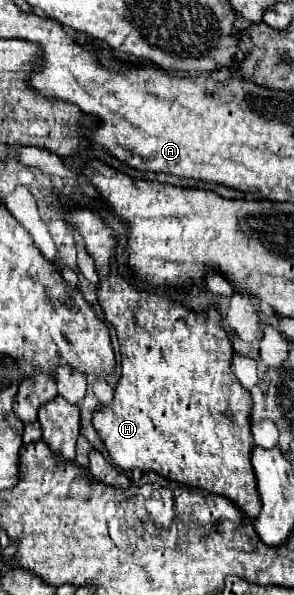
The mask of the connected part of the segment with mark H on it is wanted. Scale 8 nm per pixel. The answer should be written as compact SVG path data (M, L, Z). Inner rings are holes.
M78 208L70 210L66 220L84 236L86 250L94 258L96 272L100 276L98 302L106 320L114 326L120 342L122 376L118 380L112 406L100 408L94 414L94 428L100 434L100 440L104 442L114 466L118 466L122 472L156 472L184 486L220 494L240 508L244 520L252 522L262 510L262 500L256 492L256 476L250 464L250 452L254 446L250 432L252 396L242 388L232 372L234 348L222 328L218 310L210 308L206 314L196 314L178 302L136 290L136 286L118 274L114 240L100 216L86 208Z

